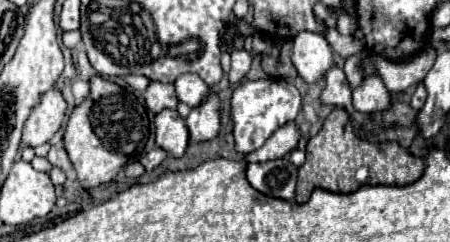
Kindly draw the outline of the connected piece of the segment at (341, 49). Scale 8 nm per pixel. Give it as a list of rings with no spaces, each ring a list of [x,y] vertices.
[[[327,30],[327,34],[325,34],[325,38],[327,38],[327,42],[331,44],[331,48],[335,50],[335,52],[339,52],[343,58],[347,58],[347,56],[351,56],[351,54],[355,54],[355,52],[359,52],[361,50],[361,46],[359,46],[359,42],[355,42],[355,38],[351,38],[351,36],[341,36],[337,30]]]

